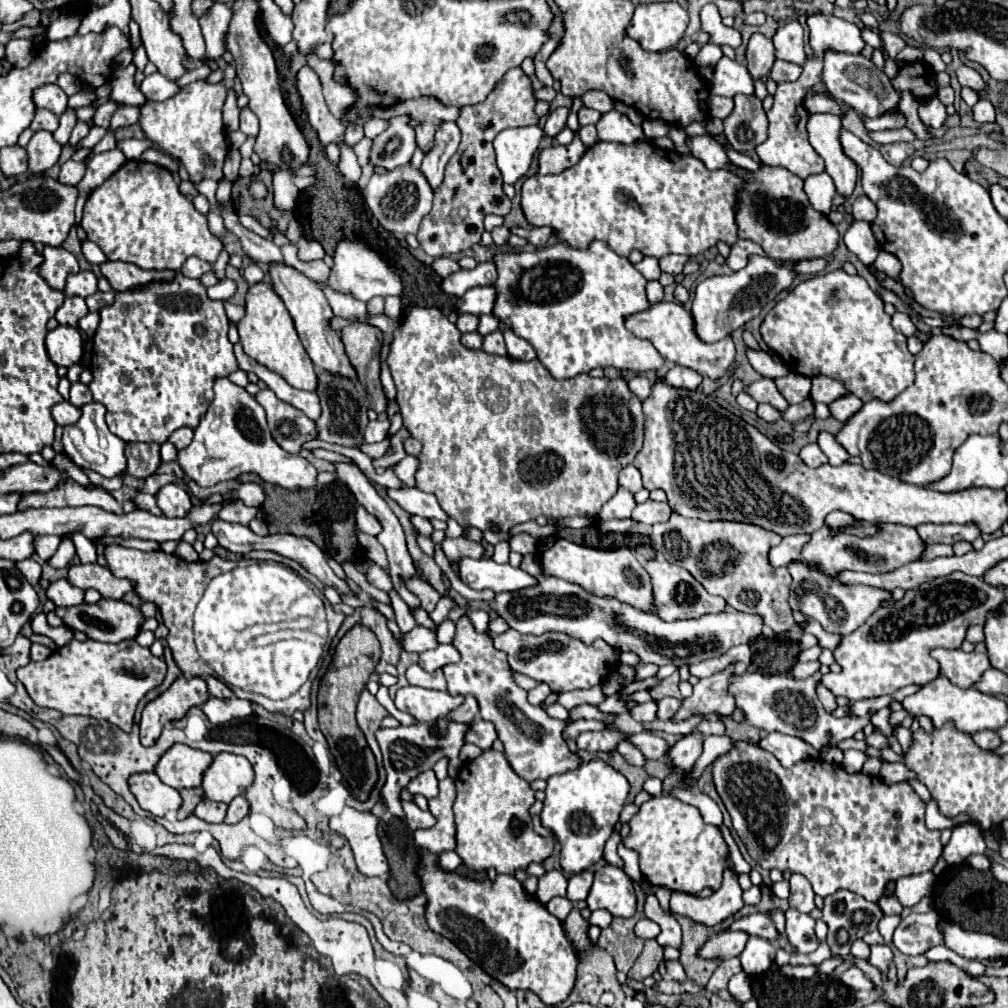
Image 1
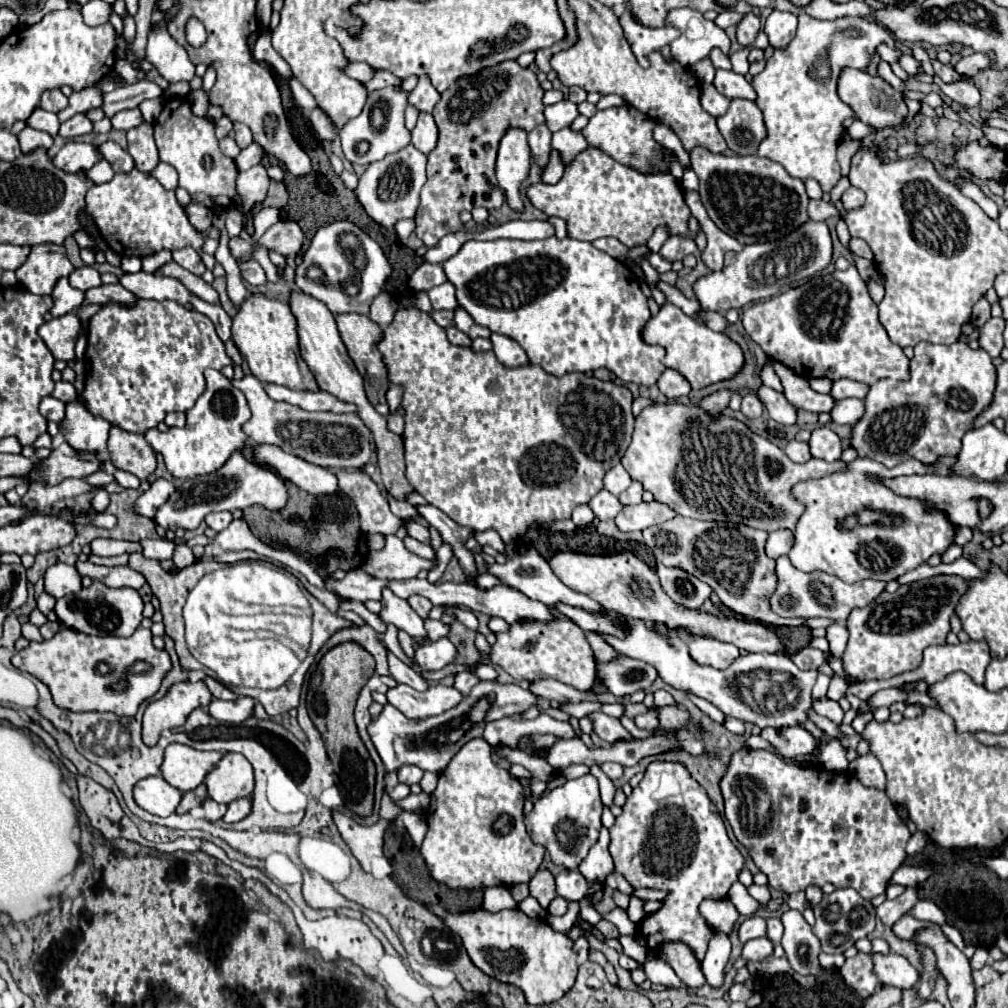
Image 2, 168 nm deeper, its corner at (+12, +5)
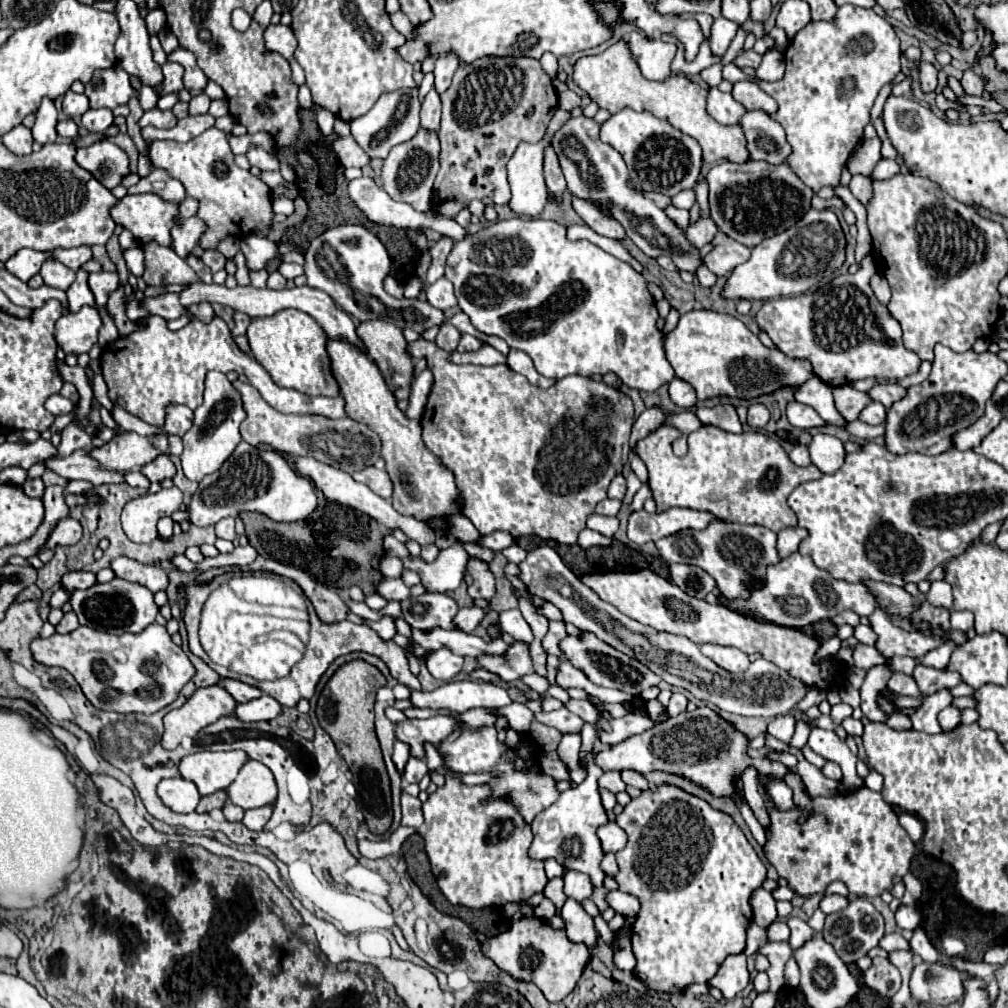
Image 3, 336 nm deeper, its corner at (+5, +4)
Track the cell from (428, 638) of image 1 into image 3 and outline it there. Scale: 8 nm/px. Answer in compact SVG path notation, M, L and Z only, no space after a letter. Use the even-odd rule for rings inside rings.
M461 608L457 614L455 614L455 628L461 630L461 632L473 632L479 622L483 618L483 610L481 608Z

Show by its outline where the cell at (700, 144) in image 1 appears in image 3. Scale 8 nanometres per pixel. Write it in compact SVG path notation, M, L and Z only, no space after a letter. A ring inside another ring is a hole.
M747 160L743 164L721 162L707 172L707 182L709 182L709 212L711 212L713 222L729 238L733 238L749 248L757 246L765 238L771 238L771 236L781 234L783 230L791 228L811 208L813 190L809 186L805 186L787 164L771 166L769 162L755 162L755 160Z

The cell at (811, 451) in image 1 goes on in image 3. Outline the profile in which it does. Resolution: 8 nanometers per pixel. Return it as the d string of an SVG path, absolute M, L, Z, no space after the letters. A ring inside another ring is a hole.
M797 444L791 452L789 458L797 464L797 466L809 466L811 464L811 456L809 456L809 448L803 444Z

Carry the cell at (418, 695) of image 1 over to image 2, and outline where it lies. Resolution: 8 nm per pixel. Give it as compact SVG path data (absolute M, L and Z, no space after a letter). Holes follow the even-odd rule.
M398 685L394 689L388 689L386 693L388 703L400 709L410 719L424 719L430 715L440 715L452 707L456 707L464 695L456 687L446 685L434 685L426 691L418 693L416 689L408 685Z

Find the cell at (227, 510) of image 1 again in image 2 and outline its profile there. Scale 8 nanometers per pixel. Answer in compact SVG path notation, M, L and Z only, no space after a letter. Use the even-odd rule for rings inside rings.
M220 511L220 513L210 513L210 515L206 517L208 527L214 529L214 531L226 529L226 527L230 525L230 521L232 521L232 513L224 513L224 511Z

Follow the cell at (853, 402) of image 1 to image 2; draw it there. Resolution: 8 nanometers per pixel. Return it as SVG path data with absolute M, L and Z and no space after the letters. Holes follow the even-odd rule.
M862 399L836 401L836 409L832 409L830 415L838 425L856 425L864 415L864 401Z

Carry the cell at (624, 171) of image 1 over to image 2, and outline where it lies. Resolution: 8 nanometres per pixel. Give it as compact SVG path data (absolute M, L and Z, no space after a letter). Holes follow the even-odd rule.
M592 147L572 161L572 169L564 171L560 183L532 185L528 187L528 197L546 215L562 217L568 223L570 237L580 241L616 237L626 247L634 247L646 243L658 225L668 225L670 233L688 233L690 209L684 201L682 187L672 175L644 177Z

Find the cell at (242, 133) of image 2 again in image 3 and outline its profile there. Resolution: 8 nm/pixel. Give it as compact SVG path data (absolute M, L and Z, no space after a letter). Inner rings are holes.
M251 146L247 152L247 158L253 166L257 166L259 170L279 170L279 160L273 156L269 156L269 152L265 152L259 146Z

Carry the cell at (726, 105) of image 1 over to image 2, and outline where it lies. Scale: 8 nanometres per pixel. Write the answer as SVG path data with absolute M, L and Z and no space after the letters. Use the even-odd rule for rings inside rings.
M706 83L702 85L702 99L700 101L702 101L704 111L708 111L712 117L722 117L730 105L728 97L718 93L714 85L706 85Z

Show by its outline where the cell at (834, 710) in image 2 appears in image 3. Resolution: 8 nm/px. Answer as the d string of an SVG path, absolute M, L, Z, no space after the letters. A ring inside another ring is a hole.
M849 716L849 718L845 718L843 722L841 722L841 726L847 730L847 734L849 736L861 736L863 734L863 724L861 724L861 720L855 720L853 716Z

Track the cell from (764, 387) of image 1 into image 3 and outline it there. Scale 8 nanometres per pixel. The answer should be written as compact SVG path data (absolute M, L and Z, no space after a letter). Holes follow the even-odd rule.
M789 402L787 404L787 420L793 426L803 428L803 430L809 430L809 428L825 424L825 420L821 420L819 414L811 406L805 406L805 404L799 404L799 402Z

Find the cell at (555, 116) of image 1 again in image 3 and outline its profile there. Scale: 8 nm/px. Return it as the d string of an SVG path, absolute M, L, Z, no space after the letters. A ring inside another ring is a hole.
M551 142L545 148L545 182L547 182L549 192L555 194L555 198L559 198L561 192L567 190L567 184L565 184L565 178L559 170L559 160L557 160L557 154L551 146Z

